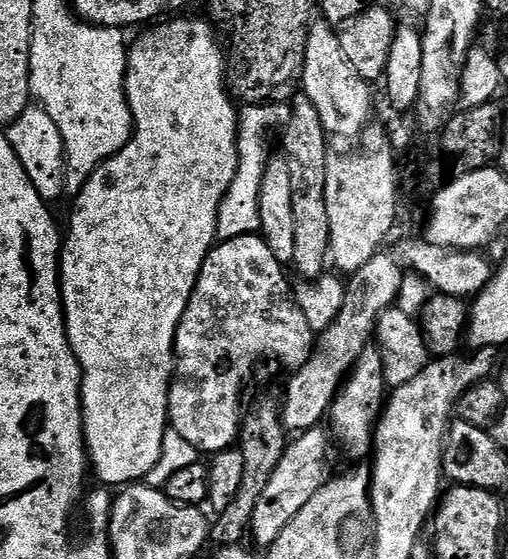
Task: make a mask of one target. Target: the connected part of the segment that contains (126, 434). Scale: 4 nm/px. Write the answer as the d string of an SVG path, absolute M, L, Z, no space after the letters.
M176 16L176 17L173 17L173 18L176 18L176 19L174 19L174 20L173 20L173 22L164 22L164 21L161 21L161 22L160 22L160 23L159 23L159 24L156 24L156 25L160 25L160 24L161 24L161 26L156 26L156 25L153 25L153 26L152 26L152 27L151 27L151 28L148 28L148 29L152 29L152 28L153 28L153 30L148 30L148 31L146 31L146 32L145 32L145 34L144 34L144 35L142 35L142 36L141 36L141 38L140 38L140 39L138 39L138 40L137 40L137 42L136 42L136 43L135 43L135 42L134 42L134 41L133 41L133 42L132 42L132 43L131 43L131 46L130 46L130 49L129 49L129 52L128 52L128 72L127 72L127 74L126 74L126 75L125 75L125 81L124 81L124 92L125 92L125 94L127 94L127 96L128 96L128 106L129 106L129 107L130 107L130 108L131 108L131 109L132 109L132 121L133 121L133 123L134 123L134 129L133 129L133 132L132 132L132 139L131 139L131 140L130 140L130 141L129 141L129 142L126 142L126 143L125 143L125 144L124 144L124 146L123 146L123 148L122 148L122 149L121 149L121 150L117 150L117 151L115 151L115 153L113 153L113 154L112 154L112 155L111 155L111 156L108 156L108 157L112 157L112 158L108 158L108 159L106 159L106 160L105 160L105 162L104 162L104 163L102 163L102 164L101 164L101 166L100 166L100 167L98 167L98 168L97 168L97 170L96 170L96 171L94 171L94 172L93 172L93 174L92 174L92 175L90 175L90 176L89 176L89 178L88 178L88 183L86 183L86 184L85 184L85 186L84 186L84 187L82 187L82 188L81 188L81 190L80 190L80 195L78 195L78 196L77 196L77 198L76 198L76 211L74 211L74 212L73 212L73 214L72 214L72 219L70 219L70 220L69 220L69 222L68 222L68 230L67 230L67 226L66 226L66 241L65 241L65 242L64 242L64 243L63 243L63 246L62 246L62 257L61 257L61 259L60 259L60 288L61 288L61 291L62 291L62 293L63 293L63 295L64 295L64 320L65 320L65 322L67 322L67 324L68 324L68 338L69 338L69 340L70 340L70 341L71 341L71 344L72 344L72 349L73 349L73 350L74 350L74 351L75 351L75 353L76 353L76 358L77 358L77 359L79 359L79 361L80 361L80 366L81 366L81 369L82 369L82 370L83 370L83 371L84 371L84 384L83 384L83 387L82 387L82 409L83 409L83 412L84 412L84 433L85 433L85 441L86 441L86 448L87 448L87 450L88 450L88 452L89 452L89 453L90 453L90 460L91 460L91 463L92 463L92 466L93 466L93 469L94 469L94 474L97 474L97 476L98 476L98 477L100 477L100 478L101 478L101 480L102 480L102 481L104 481L104 482L105 482L105 484L106 484L106 485L108 485L108 486L118 486L118 487L117 487L117 488L124 488L124 487L126 487L126 486L128 486L128 485L129 485L129 484L131 484L131 483L139 483L139 482L140 482L140 481L141 481L141 480L144 480L144 479L147 479L147 478L148 478L148 477L146 477L146 476L147 476L147 474L148 474L148 473L150 473L150 472L151 472L151 470L152 470L152 469L154 469L154 468L155 468L155 466L156 466L156 465L158 465L158 464L159 464L159 462L160 462L160 457L162 457L162 456L163 456L163 454L164 454L164 437L166 437L166 436L167 436L167 434L170 434L170 419L169 419L169 417L168 417L168 392L169 392L169 390L171 390L171 388L172 388L172 384L173 384L173 381L174 381L174 363L175 363L175 361L176 361L176 351L175 351L175 349L176 349L176 333L177 333L177 332L178 332L178 328L179 328L179 327L180 327L180 322L181 322L181 320L183 320L183 319L184 319L184 313L185 313L185 312L186 312L186 311L188 311L188 302L189 302L189 301L190 301L190 299L191 299L191 298L192 298L192 293L193 293L193 292L194 292L194 288L195 288L195 287L196 287L196 282L197 282L197 281L198 281L198 280L199 280L199 279L200 279L200 274L201 274L201 273L202 273L202 272L203 272L203 271L204 271L204 262L205 262L205 260L206 260L206 259L208 259L208 254L209 254L209 253L210 253L210 252L211 252L211 250L212 250L212 247L213 247L213 246L215 246L215 245L217 245L217 242L218 242L218 235L217 235L217 230L218 230L218 228L219 228L219 210L220 210L220 206L221 206L221 205L222 205L222 204L223 204L223 202L224 202L224 198L225 198L225 197L226 197L226 196L227 196L227 194L228 194L228 193L229 193L229 192L230 192L230 188L231 188L231 185L232 185L232 184L234 184L234 182L235 182L235 178L236 178L236 174L237 174L237 173L238 173L238 172L239 172L239 168L240 168L240 156L239 156L239 140L238 140L238 138L237 138L237 134L238 134L238 132L239 132L239 120L238 120L238 118L237 118L237 115L238 115L238 106L237 106L237 104L236 104L236 105L235 105L235 104L234 104L234 103L232 103L232 98L233 98L233 95L232 95L232 94L231 94L231 93L230 93L230 86L229 86L229 83L228 83L228 86L227 86L227 84L226 84L226 83L224 83L224 73L226 73L226 72L227 72L227 70L228 70L228 73L229 73L229 70L230 70L230 66L227 66L227 64L226 64L226 63L224 63L224 50L223 50L223 48L222 48L222 47L220 47L220 42L219 42L219 40L218 40L218 39L216 39L216 30L215 30L215 28L216 28L216 29L217 29L217 27L216 27L216 26L215 26L215 25L213 25L213 23L212 23L212 22L211 22L211 21L208 21L208 22L209 22L209 23L208 23L208 22L203 22L203 20L202 20L202 19L200 19L200 18L180 18L180 17L184 17L184 16Z

